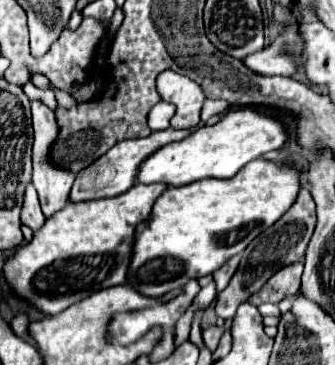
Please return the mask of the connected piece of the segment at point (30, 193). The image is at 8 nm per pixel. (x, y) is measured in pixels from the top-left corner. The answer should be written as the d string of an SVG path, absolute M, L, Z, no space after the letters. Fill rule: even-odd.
M28 183L26 193L24 193L24 205L22 205L22 223L28 225L32 231L40 229L40 225L44 223L44 213L40 211L40 203L38 203L38 195L32 183Z

